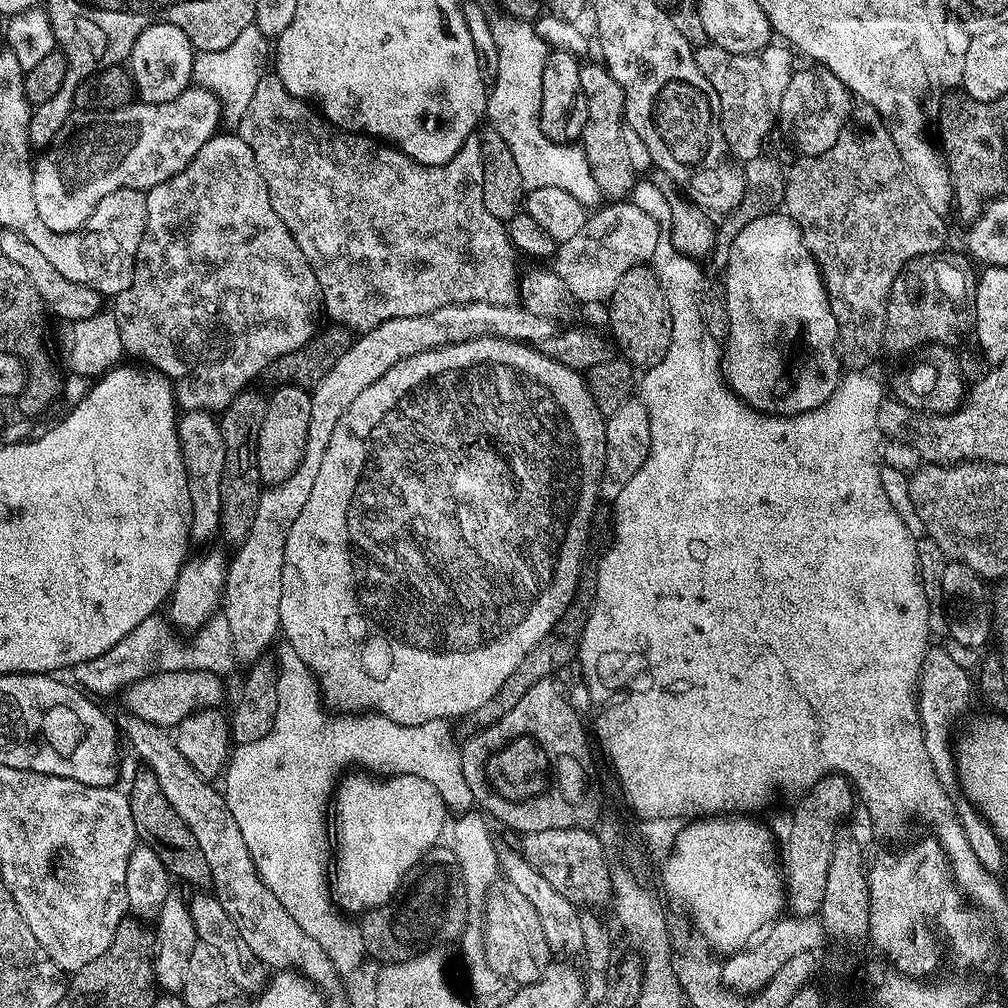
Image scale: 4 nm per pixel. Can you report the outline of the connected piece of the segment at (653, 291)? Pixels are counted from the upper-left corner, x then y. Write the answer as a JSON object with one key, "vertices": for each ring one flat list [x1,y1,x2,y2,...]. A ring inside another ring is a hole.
{"vertices":[[639,264,626,270,611,300,607,301,606,308,608,308,608,324,613,332,611,335,624,347,623,359,633,368,647,370,658,366,658,362,666,358,666,350,670,350,672,341,670,302,666,302,666,294,662,290,660,279,651,267]]}

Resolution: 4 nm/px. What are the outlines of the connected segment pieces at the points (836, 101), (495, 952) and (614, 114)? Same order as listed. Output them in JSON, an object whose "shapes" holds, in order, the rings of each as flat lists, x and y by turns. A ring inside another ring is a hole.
{"shapes":[[[823,66,808,67,812,68,804,68,801,72,800,69,793,71,790,82,786,82,786,90,782,90,778,128,779,131,784,131,785,138,797,148,800,156,817,156,826,154,826,150,830,150,830,146,834,146,834,142,838,142,838,134,842,134,842,130,848,125,848,118,852,114,854,97,847,86,827,68]],[[509,882,502,884,501,888,500,885,493,887,489,894,488,905,482,913,482,919,484,919,484,928,482,927,484,956,488,959,489,969,495,975,497,972,498,975,513,980,513,985,516,986,532,984,543,976,550,963,546,934,542,934,542,922,538,922,538,914,534,914,534,906,530,906,530,902,526,902,526,898,522,898,522,894]],[[603,63,580,65,582,78,582,94,584,95,584,129,580,131,580,140,594,180,598,182,601,193,608,198,624,198,632,188,632,183,638,180,629,159,629,149,626,147,624,129,624,95,622,86,618,86,615,78,608,73]]]}

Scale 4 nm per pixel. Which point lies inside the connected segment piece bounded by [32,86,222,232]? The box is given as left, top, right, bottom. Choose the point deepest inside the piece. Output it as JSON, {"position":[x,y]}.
{"position":[140,145]}

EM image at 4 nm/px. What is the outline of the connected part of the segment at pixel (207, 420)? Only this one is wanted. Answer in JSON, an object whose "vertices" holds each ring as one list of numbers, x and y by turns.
{"vertices":[[208,409,187,410,179,417,180,443,184,446,184,461,188,470,188,485,192,498,191,535,200,540,208,539,221,529,220,483,222,466,226,466,226,442,219,419]]}

